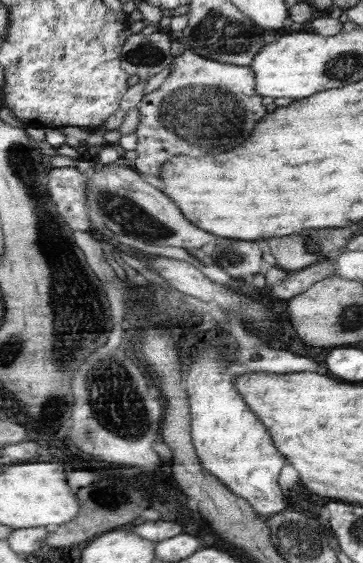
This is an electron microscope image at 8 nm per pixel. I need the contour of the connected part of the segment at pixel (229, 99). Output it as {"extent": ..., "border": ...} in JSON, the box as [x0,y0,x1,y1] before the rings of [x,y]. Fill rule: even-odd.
{"extent":[133,49,267,177],"border":[[[188,49],[174,57],[173,63],[172,71],[165,81],[158,89],[144,95],[139,106],[141,116],[135,131],[138,137],[135,150],[139,154],[134,160],[133,169],[142,175],[161,177],[164,163],[177,155],[206,157],[230,151],[238,147],[238,141],[242,145],[252,135],[258,121],[267,113],[262,103],[263,97],[256,87],[255,72],[250,67],[212,61]]]}

